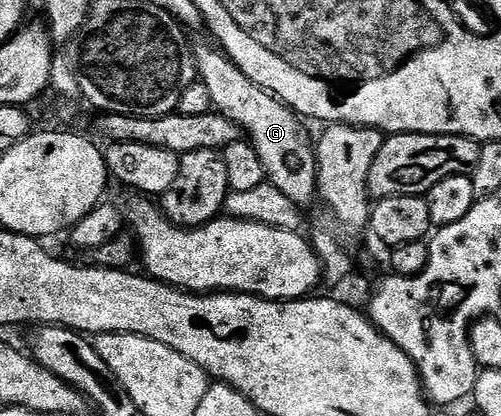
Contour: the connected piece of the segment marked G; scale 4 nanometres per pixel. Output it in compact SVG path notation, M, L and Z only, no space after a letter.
M196 46L194 53L195 70L205 89L209 89L214 110L239 126L257 157L261 157L261 165L267 174L266 182L281 189L289 201L300 205L314 204L317 199L315 148L313 139L307 136L303 128L304 120L280 99L261 89L261 85L249 81L249 77L245 77L245 73L241 73L241 69L237 69L237 65L222 50L211 47Z

